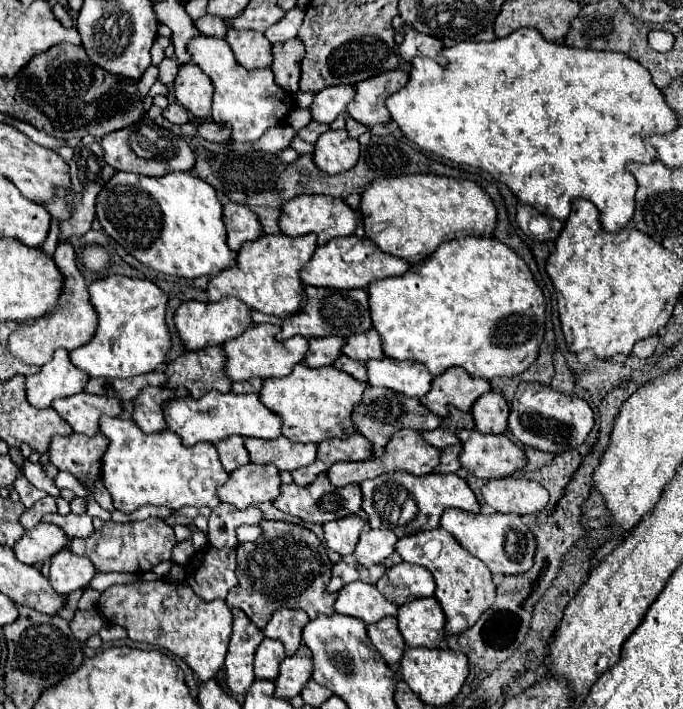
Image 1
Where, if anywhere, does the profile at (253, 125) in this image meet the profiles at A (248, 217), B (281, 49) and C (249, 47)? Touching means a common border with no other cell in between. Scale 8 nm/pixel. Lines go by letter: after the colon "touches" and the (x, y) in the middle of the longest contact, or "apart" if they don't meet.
A: apart
B: touches (276, 83)
C: touches (238, 61)

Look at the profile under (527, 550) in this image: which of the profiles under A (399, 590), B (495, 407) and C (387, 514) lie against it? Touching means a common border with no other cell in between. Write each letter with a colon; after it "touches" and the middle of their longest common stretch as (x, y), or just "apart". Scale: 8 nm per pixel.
A: apart
B: apart
C: touches (457, 509)

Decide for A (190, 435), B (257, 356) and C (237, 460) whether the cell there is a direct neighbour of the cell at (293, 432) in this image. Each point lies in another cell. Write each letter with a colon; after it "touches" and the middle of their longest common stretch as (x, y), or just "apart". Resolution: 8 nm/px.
A: touches (272, 412)
B: touches (283, 376)
C: apart

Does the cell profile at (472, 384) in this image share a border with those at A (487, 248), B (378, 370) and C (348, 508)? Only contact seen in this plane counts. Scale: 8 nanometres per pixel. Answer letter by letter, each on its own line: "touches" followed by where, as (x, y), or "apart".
A: touches (464, 370)
B: touches (428, 389)
C: apart

